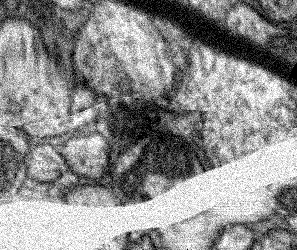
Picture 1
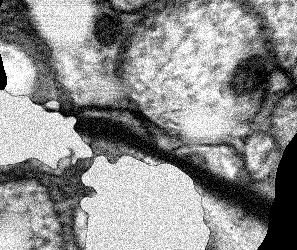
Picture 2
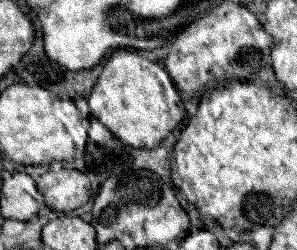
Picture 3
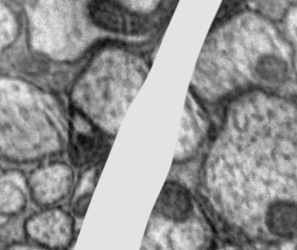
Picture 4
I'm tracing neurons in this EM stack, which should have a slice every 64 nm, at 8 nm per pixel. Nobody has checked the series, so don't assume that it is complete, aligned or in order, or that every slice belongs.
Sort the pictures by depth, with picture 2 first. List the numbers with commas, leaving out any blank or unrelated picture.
2, 3, 4, 1

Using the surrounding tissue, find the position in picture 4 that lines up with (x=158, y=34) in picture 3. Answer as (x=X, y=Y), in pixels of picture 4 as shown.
(x=145, y=28)

